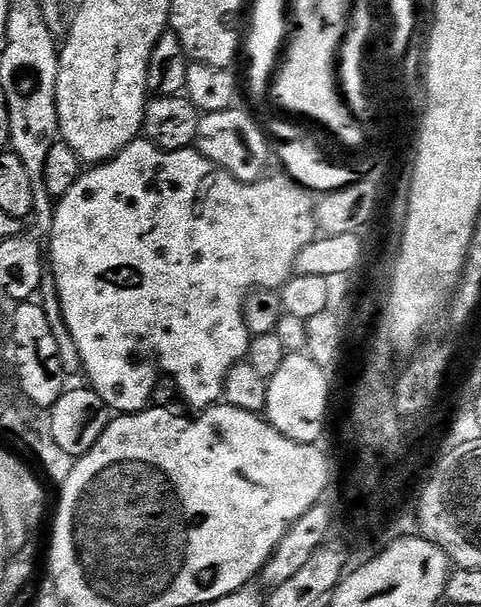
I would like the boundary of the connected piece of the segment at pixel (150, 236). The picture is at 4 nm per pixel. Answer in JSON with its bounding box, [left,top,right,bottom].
[46,139,318,415]

